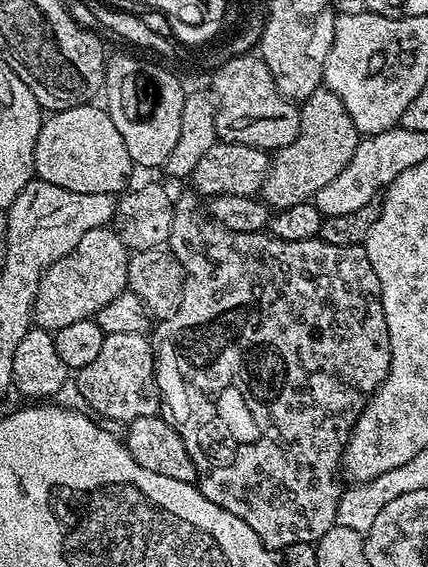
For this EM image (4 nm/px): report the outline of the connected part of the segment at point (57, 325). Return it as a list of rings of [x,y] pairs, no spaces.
[[[113,227],[88,230],[84,238],[67,251],[60,262],[56,262],[42,275],[38,293],[34,299],[33,323],[53,334],[72,322],[97,317],[98,312],[112,298],[128,288],[128,264],[132,252],[119,238]]]

